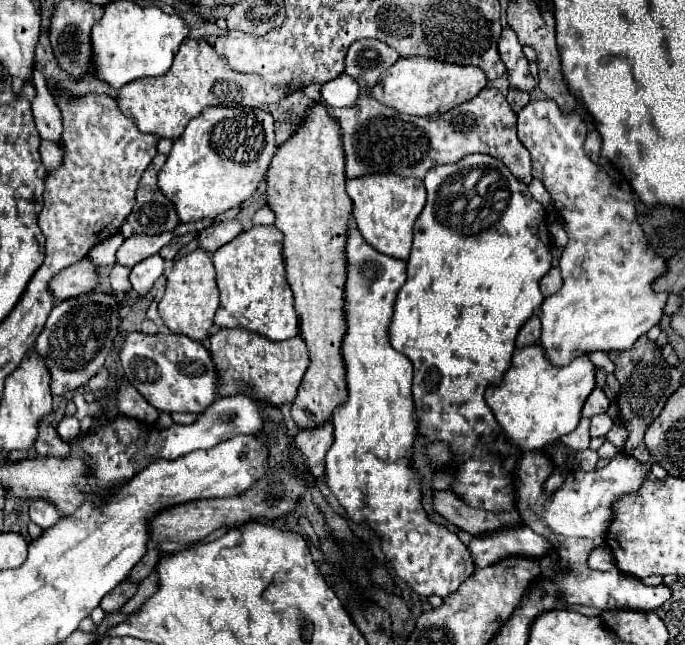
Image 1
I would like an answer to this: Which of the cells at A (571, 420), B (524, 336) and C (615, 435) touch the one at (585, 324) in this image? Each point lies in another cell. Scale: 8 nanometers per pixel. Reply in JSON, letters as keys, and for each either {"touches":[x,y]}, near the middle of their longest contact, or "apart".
{"A":{"touches":[558,365]},"B":{"touches":[541,327]},"C":"apart"}

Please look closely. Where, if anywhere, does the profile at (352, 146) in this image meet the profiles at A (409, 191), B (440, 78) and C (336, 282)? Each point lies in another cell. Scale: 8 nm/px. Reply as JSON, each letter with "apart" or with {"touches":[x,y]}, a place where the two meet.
{"A":{"touches":[386,173]},"B":{"touches":[420,115]},"C":{"touches":[340,139]}}

